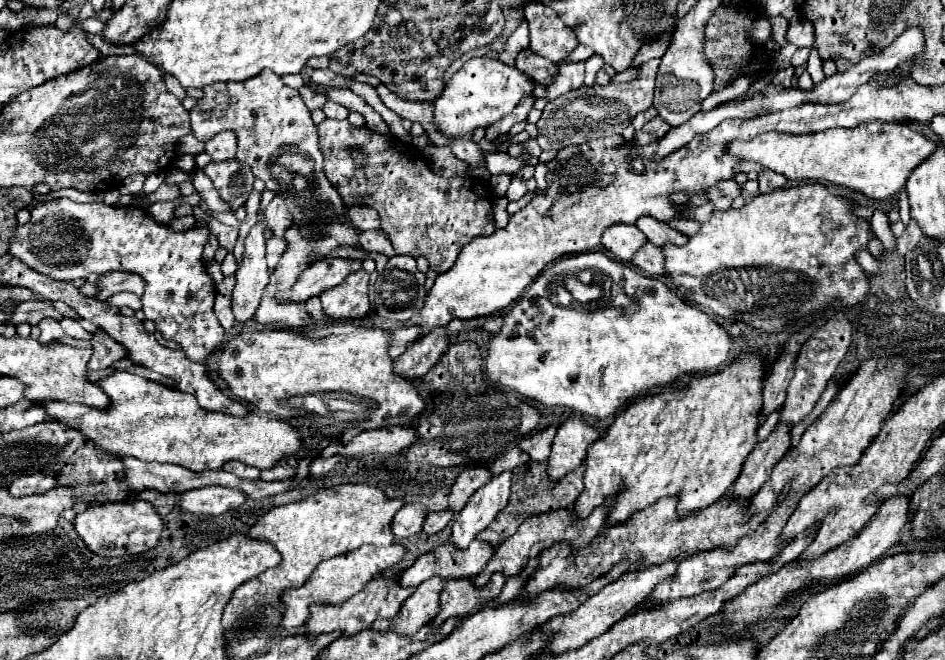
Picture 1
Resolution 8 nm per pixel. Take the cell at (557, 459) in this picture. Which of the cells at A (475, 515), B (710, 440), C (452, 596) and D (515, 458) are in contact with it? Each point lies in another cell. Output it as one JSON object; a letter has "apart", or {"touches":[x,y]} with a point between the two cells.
{"A":"apart","B":{"touches":[587,448]},"C":"apart","D":"apart"}

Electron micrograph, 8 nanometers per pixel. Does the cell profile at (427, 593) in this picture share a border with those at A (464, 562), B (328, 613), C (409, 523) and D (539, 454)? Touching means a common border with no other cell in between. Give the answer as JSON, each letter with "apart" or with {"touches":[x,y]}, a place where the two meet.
{"A":{"touches":[429,578]},"B":{"touches":[396,613]},"C":"apart","D":"apart"}

